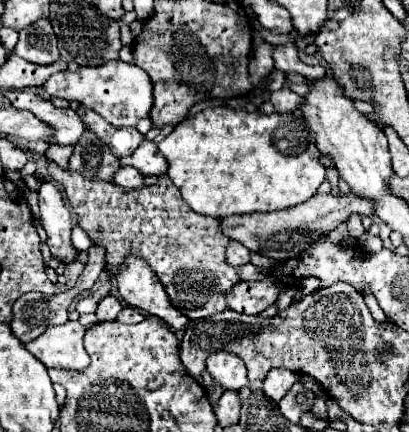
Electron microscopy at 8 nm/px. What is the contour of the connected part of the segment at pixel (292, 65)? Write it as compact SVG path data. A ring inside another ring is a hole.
M293 41L283 43L283 45L275 45L275 49L273 49L273 61L275 61L275 67L279 71L283 71L283 73L297 71L297 73L301 73L305 77L315 77L315 79L319 79L319 77L325 75L325 69L323 67L319 67L319 65L317 67L311 67L311 65L303 63L299 59L299 55L295 53L295 49L297 47L295 47Z

